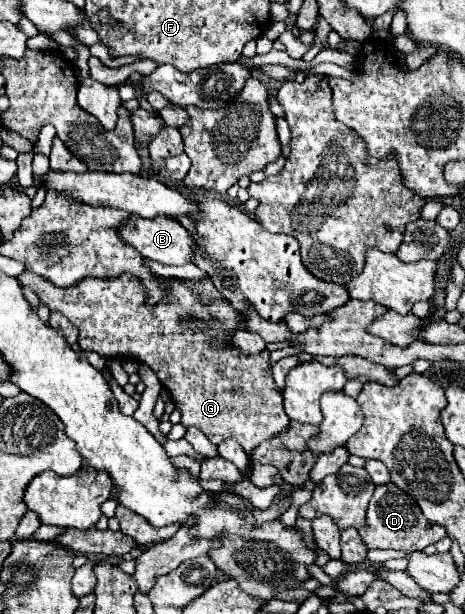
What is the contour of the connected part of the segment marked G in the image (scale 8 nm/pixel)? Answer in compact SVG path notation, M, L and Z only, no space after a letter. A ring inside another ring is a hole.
M22 273L18 277L22 287L30 287L34 293L38 293L40 301L50 307L50 311L60 311L72 325L78 327L80 339L82 339L82 351L94 351L102 357L112 359L132 359L146 363L160 379L164 389L168 391L170 399L174 401L176 409L182 415L184 427L198 427L214 445L222 443L224 439L234 439L242 445L242 449L250 455L252 449L270 439L272 435L278 435L284 431L290 423L288 415L282 407L282 391L276 387L272 379L270 369L270 351L264 349L256 355L244 355L234 343L232 335L238 329L244 329L246 323L240 317L240 313L216 291L212 281L206 277L202 281L188 281L188 279L166 279L162 287L166 287L166 293L162 299L152 307L146 309L146 291L138 277L130 273L122 273L118 277L84 277L74 287L54 287L48 283L48 279L36 275L36 273ZM212 339L222 339L226 345L212 345Z

